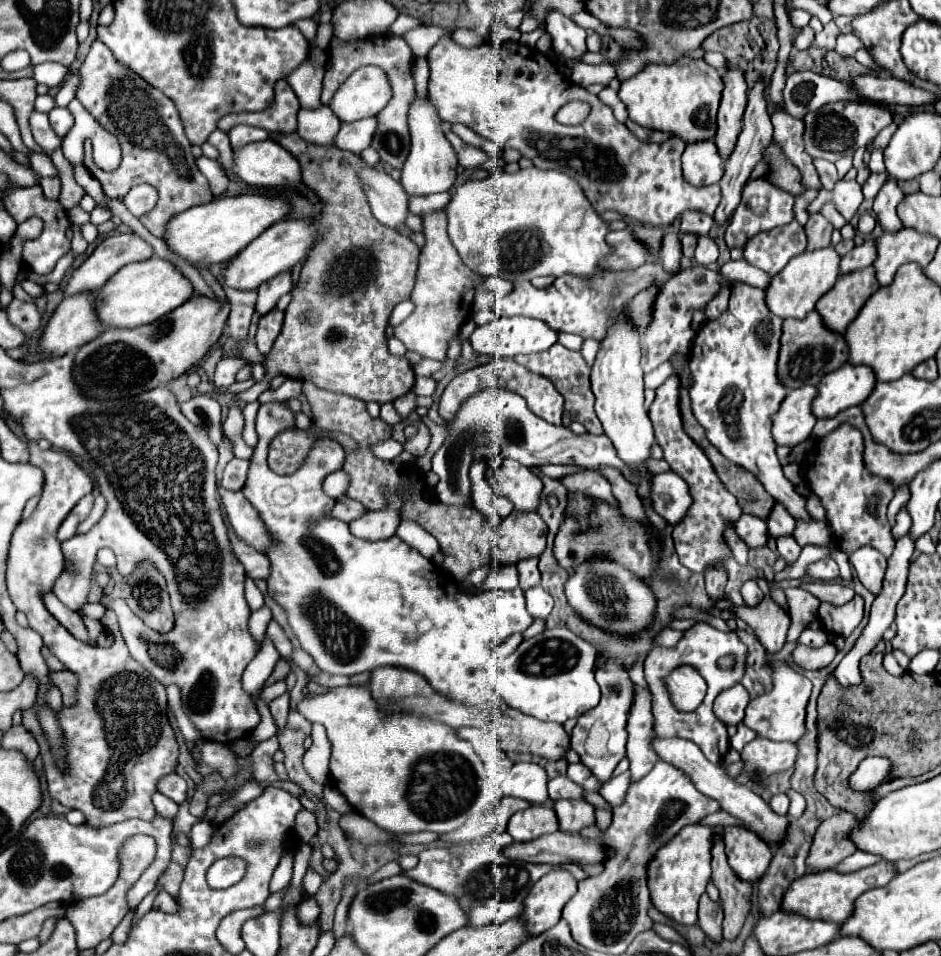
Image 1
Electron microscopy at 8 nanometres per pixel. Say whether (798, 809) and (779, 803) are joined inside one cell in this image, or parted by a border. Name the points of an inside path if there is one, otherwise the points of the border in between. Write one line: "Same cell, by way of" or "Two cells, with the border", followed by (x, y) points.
Two cells, with the border (784, 793), (788, 796), (788, 799), (790, 800), (788, 815)

